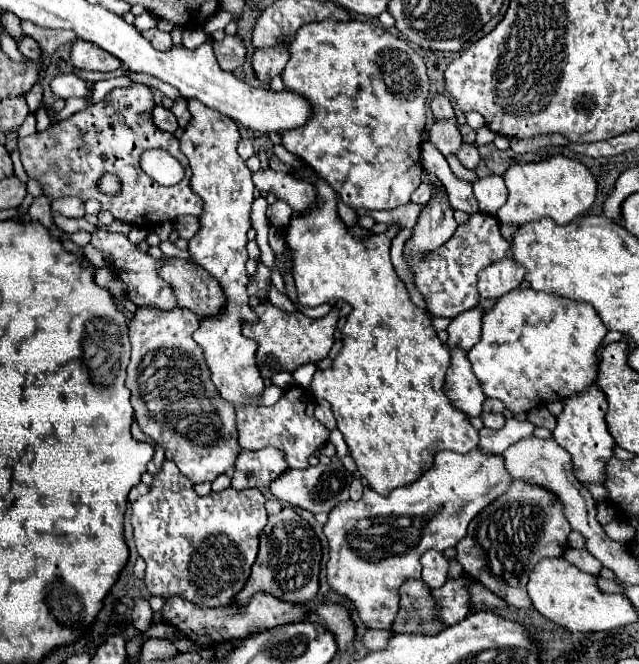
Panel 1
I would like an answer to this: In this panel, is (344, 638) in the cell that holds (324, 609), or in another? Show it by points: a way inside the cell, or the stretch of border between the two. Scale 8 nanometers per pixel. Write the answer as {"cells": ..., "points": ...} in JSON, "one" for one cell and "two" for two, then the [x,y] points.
{"cells":"one","points":[[335,624]]}

